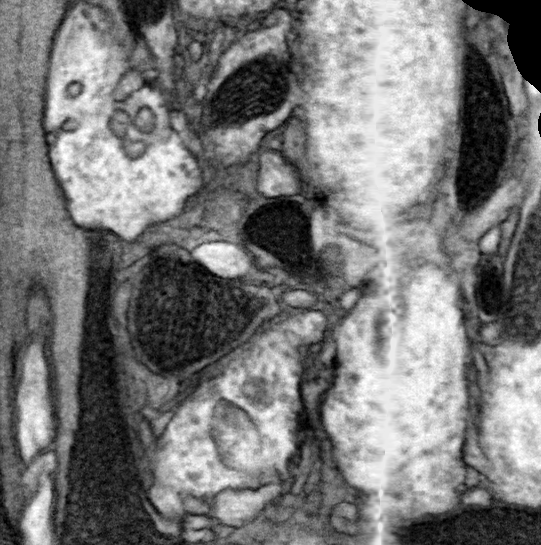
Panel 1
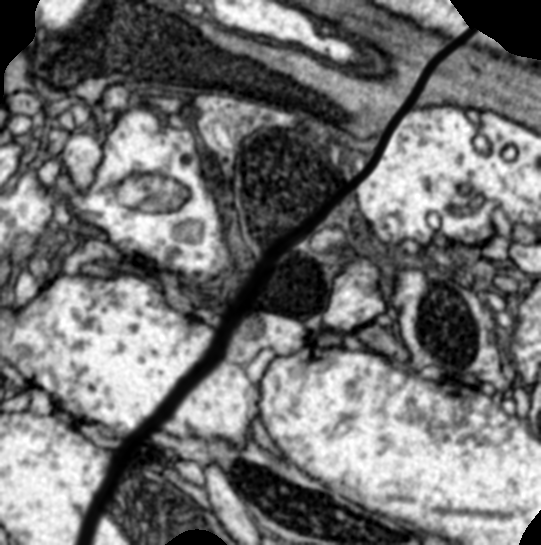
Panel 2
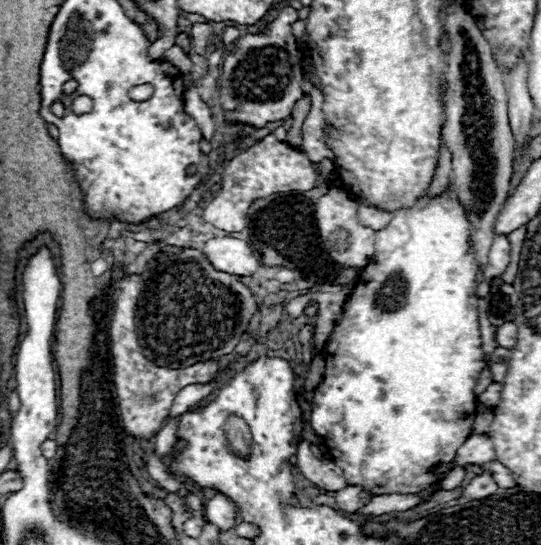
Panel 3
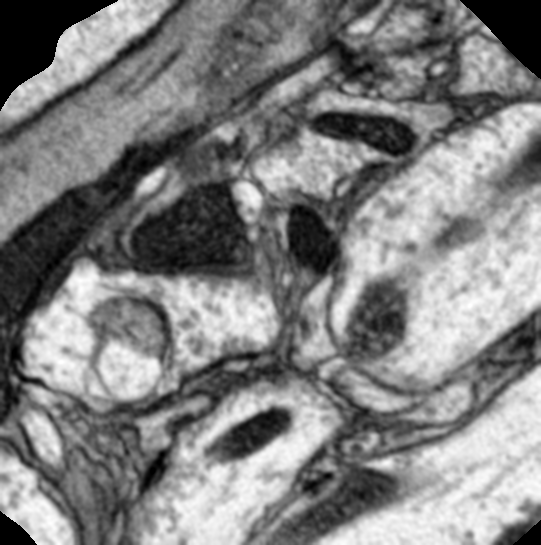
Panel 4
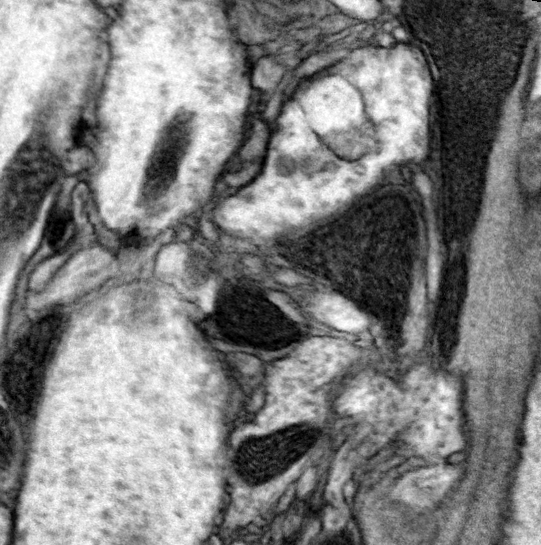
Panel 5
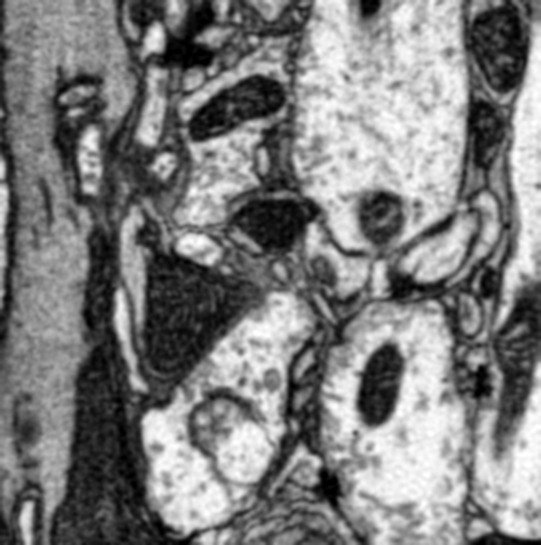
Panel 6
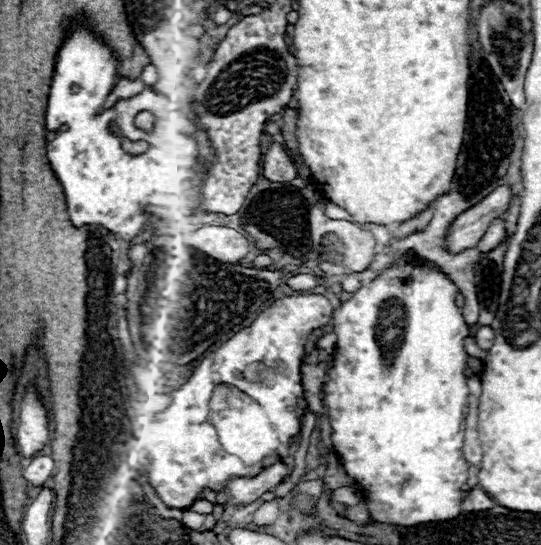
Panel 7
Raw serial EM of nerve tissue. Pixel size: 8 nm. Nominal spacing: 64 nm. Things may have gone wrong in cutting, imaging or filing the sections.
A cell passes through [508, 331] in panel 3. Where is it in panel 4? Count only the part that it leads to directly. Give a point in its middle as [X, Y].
[327, 465]

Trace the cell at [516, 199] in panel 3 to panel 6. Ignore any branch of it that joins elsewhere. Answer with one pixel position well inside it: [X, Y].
[438, 256]

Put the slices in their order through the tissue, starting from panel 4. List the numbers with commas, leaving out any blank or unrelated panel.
4, 6, 5, 7, 1, 2, 3

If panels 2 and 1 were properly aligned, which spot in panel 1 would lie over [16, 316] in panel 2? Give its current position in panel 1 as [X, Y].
[403, 494]

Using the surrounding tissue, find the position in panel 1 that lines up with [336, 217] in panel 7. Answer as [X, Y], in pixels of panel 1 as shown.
[335, 233]

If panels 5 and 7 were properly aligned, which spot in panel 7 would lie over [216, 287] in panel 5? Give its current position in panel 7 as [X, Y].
[310, 236]

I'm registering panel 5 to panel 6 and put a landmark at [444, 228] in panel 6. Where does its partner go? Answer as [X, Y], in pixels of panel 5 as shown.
[82, 291]

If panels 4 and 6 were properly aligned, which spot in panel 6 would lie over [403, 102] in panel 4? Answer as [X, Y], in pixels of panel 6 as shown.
[240, 63]

